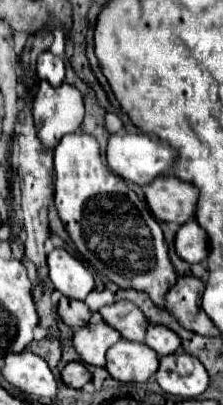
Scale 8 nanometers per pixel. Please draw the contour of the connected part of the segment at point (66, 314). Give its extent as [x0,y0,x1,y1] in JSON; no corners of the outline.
[58,297,92,329]

